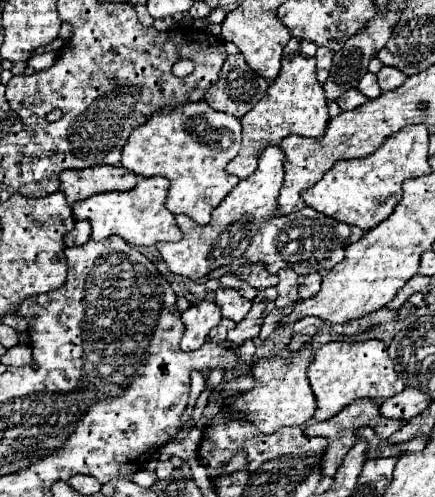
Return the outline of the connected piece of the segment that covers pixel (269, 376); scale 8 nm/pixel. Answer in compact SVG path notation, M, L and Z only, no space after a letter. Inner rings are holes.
M306 343L300 351L292 353L288 349L278 351L274 357L262 357L254 361L252 373L256 377L256 385L242 395L228 399L226 405L234 413L244 413L250 421L254 421L262 433L274 433L284 425L304 425L312 419L316 411L316 395L312 395L312 387L308 383L308 367L314 359L314 349Z

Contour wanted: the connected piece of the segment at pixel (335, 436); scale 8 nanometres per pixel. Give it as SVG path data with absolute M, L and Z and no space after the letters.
M358 399L354 403L350 403L348 407L344 407L344 411L340 411L338 415L334 415L332 419L328 421L320 421L320 423L312 423L312 425L306 425L304 433L306 435L320 435L320 437L328 437L330 439L330 445L326 447L324 451L324 461L322 461L322 471L324 475L334 475L340 467L340 463L344 461L344 455L356 445L356 431L360 427L372 427L380 439L388 439L392 433L396 433L402 425L404 425L404 419L384 419L380 415L380 405L372 399Z

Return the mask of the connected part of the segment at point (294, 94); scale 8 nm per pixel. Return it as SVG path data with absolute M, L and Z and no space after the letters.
M300 53L288 55L282 61L282 71L264 97L248 111L242 121L242 149L240 153L228 163L226 171L244 179L256 171L258 153L262 153L270 145L278 145L288 135L300 137L322 137L326 123L328 123L328 101L324 97L324 89L316 79L316 57L304 57Z

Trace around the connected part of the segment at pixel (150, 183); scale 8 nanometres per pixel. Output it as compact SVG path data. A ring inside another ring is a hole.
M164 177L140 179L138 185L126 193L116 191L116 193L100 193L88 197L84 201L74 203L72 211L74 211L74 219L90 219L94 241L102 241L110 235L118 235L136 247L156 245L162 241L180 241L182 231L178 229L174 215L164 207L166 193L168 193L168 179Z

